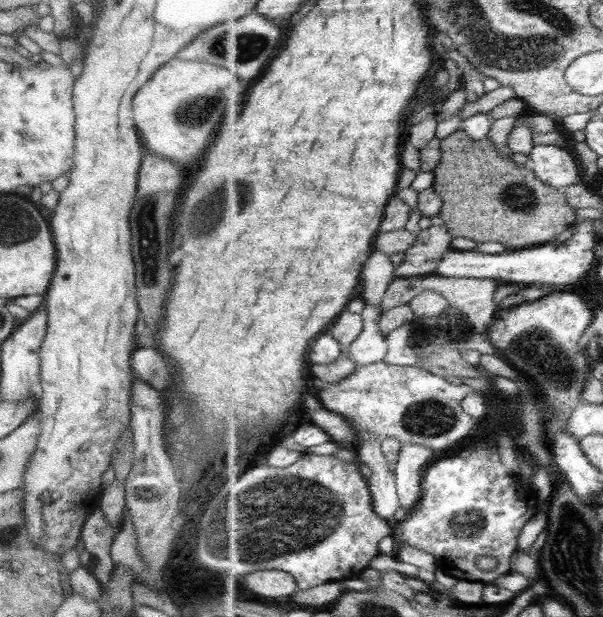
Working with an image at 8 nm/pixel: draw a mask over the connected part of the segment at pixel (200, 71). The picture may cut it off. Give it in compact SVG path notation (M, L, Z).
M169 60L167 64L159 66L155 74L147 84L142 84L139 92L133 96L132 121L137 129L140 142L146 152L150 152L159 158L171 161L183 169L191 168L191 164L199 163L207 140L213 136L215 124L219 124L219 118L223 116L223 110L229 110L229 106L237 106L245 102L247 98L247 88L241 84L241 77L237 72L229 74L227 69L223 69L203 62L187 62L187 60Z

